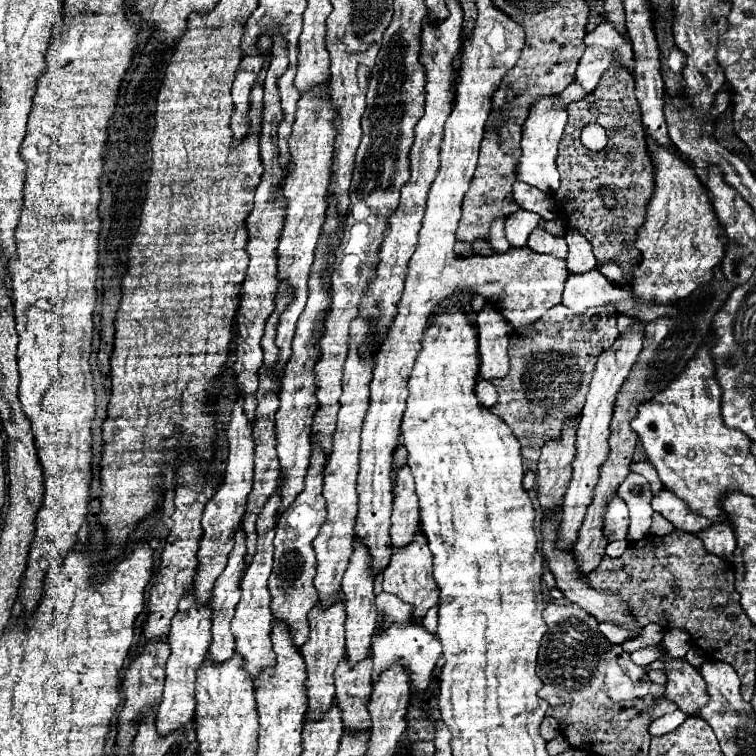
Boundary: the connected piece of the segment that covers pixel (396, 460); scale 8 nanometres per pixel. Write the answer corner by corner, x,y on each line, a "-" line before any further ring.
401,441
397,443
397,453
393,453
393,485
395,485
395,477
397,477
397,469
401,469
401,465
407,463
407,453
405,453
405,445
401,445

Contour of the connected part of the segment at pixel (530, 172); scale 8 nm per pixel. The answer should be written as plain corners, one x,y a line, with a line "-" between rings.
539,97
531,113
523,125
523,139
521,139
521,159
517,161
517,181
523,181
531,187
537,187
543,193
555,193
559,189
559,171
555,167
555,157
557,157
557,145
561,141
563,129
567,125
567,113
563,109
557,109
557,103
553,103
551,97

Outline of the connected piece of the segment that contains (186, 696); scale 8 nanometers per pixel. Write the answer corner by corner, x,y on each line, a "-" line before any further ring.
189,591
181,603
179,613
171,621
171,633
167,637
171,645
171,655
167,661
167,679
165,679
165,691
161,697
161,705
157,709
157,731
161,735
169,735
177,731
179,727
185,727
195,717
195,671
201,661
205,661
209,643
211,643
211,609
209,605
197,605
197,599
193,591

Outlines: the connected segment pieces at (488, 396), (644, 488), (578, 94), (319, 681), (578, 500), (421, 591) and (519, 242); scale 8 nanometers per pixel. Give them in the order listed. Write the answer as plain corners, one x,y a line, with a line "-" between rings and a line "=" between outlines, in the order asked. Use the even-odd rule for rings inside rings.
479,379
477,381
477,387
475,387
475,393
477,397
483,401
483,405
491,407
491,405
497,405
497,391
493,389
493,385
485,379
=
627,477
617,493
623,497
623,501
629,507
629,533
627,533
627,541
639,541
641,537
649,535
649,527
651,527
651,487
649,481
645,481
645,477
=
573,81
573,83
571,83
567,89
563,89
557,97
559,97
559,101
561,101
563,109
567,109
571,103
581,101
585,95
587,95
587,93
585,93
585,89
581,89
581,85
577,85
577,81
=
337,599
335,605
331,605
325,611
317,603
311,609
311,613
309,613
311,635
309,635
309,641
301,649
301,657
303,657
303,661
307,665
305,689
307,689
307,699
309,699
309,709
307,709
307,719
309,721
319,721
321,713
327,713
331,709
331,705
333,705
333,697
335,697
333,671
337,669
341,657
345,655
345,631
343,631
343,623
345,623
345,605
343,605
341,599
=
637,319
637,325
633,327
633,331
619,335
617,341
613,343
613,347
603,351
597,359
593,379
589,385
589,393
587,393
587,403
583,407
581,421
577,425
577,457
573,459
573,479
565,493
563,517
561,517
561,525
559,525
557,539
555,539
555,545
559,545
557,549
561,549
561,551
573,551
573,547
577,543
577,533
581,529
581,521
585,519
585,509
593,501
593,489
597,485
599,467
605,463
605,459
609,455
607,439
609,439
609,423
613,417
613,403
615,403
615,397
617,397
623,381
627,379
633,363
637,361
637,355
643,345
643,329
645,329
645,323
=
419,531
417,537
413,539
413,543
409,543
403,549
393,549
391,563
383,573
383,591
393,593
401,601
407,601
409,605
413,605
413,611
417,611
417,621
421,621
425,617
425,613
439,603
439,589
433,581
431,571
433,571
433,555
427,547
427,539
=
517,211
513,215
507,217
505,221
505,231
507,231
507,239
513,247
525,247
529,233
539,225
541,215
531,213
531,211

